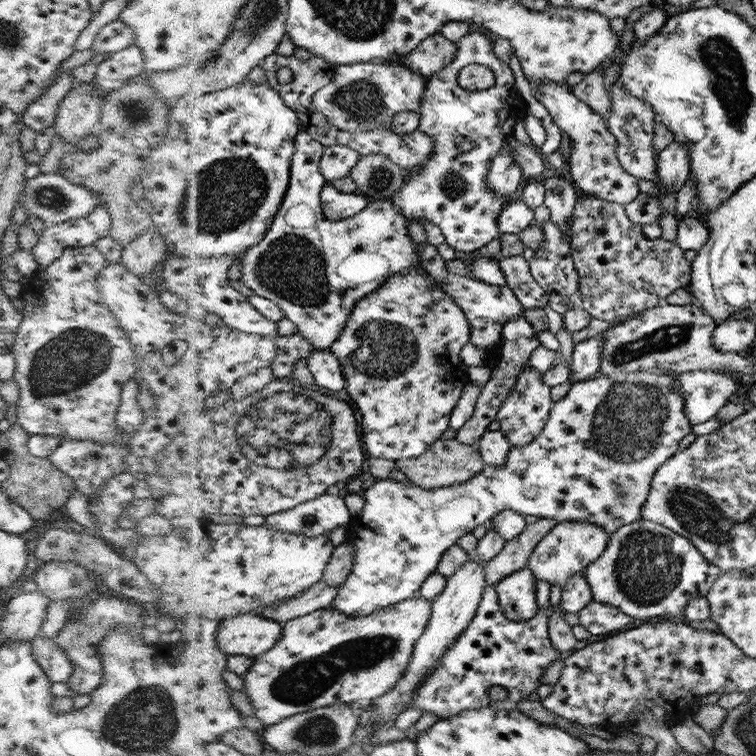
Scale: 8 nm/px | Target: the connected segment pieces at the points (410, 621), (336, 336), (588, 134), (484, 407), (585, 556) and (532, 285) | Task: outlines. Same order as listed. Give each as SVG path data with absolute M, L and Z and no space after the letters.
M419 595L363 617L353 617L332 606L285 622L282 642L270 653L261 654L250 673L243 678L246 687L243 692L250 697L256 717L269 727L292 716L338 703L360 702L363 707L373 705L376 699L388 695L404 679L416 646L431 624L434 605L434 600Z
M304 130L299 134L297 138L297 152L294 161L292 161L291 190L288 190L283 208L280 209L280 213L276 216L276 221L272 229L268 232L267 238L241 257L243 271L242 277L240 278L246 287L249 287L255 295L268 298L276 305L282 307L286 316L298 325L299 332L306 338L309 338L317 346L318 350L330 349L336 341L340 340L348 321L351 320L352 313L356 306L358 306L361 301L376 294L376 290L380 290L382 286L386 286L391 276L400 273L409 273L412 269L417 269L422 265L422 257L418 251L418 244L413 239L414 237L410 235L410 226L412 226L411 220L406 218L406 216L397 209L393 200L374 202L366 210L363 210L363 213L347 221L336 221L327 217L325 213L326 210L323 207L323 193L330 183L326 179L326 176L324 176L324 172L321 168L326 148L327 146L323 142L320 142L319 139L314 138L311 132Z
M541 82L535 97L547 108L556 126L566 132L572 140L570 154L570 176L578 186L578 191L585 196L616 202L625 207L636 200L640 194L638 179L628 174L619 159L616 158L616 137L609 131L607 117L598 114L584 102L578 100L571 91L560 82Z
M523 315L505 323L501 337L502 358L497 362L496 367L491 369L491 377L486 382L486 385L482 386L472 416L464 423L461 430L458 431L456 438L458 441L468 446L477 446L478 442L483 439L484 434L489 431L488 425L497 419L501 406L511 396L513 388L515 388L517 376L521 374L523 366L529 362L531 352L541 346L541 342L537 339L537 334L538 332L535 330L535 327Z
M574 520L556 523L555 528L536 545L527 566L534 572L536 579L563 585L573 574L584 572L606 550L608 541L610 534L593 522Z
M522 255L499 257L498 261L504 278L507 279L506 287L510 287L515 292L525 312L531 308L543 309L548 306L550 294L546 293L534 280L529 261Z

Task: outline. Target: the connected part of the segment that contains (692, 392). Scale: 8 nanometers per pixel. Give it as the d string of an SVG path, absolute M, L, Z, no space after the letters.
M691 370L691 372L679 374L674 387L684 399L686 415L690 423L697 425L712 420L716 414L720 414L720 410L724 410L724 406L728 406L728 402L732 402L732 394L740 390L742 379L735 374L727 374L719 370Z

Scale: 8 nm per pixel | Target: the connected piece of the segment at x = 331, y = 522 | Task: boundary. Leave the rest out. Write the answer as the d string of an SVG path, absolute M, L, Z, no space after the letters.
M345 493L339 495L323 494L305 502L295 509L266 517L266 526L308 536L329 535L340 526L350 525L354 520L347 505Z

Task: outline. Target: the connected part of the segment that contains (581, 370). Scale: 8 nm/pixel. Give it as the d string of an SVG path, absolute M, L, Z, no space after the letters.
M600 333L575 344L572 353L571 384L588 380L600 373L603 351L603 336Z

